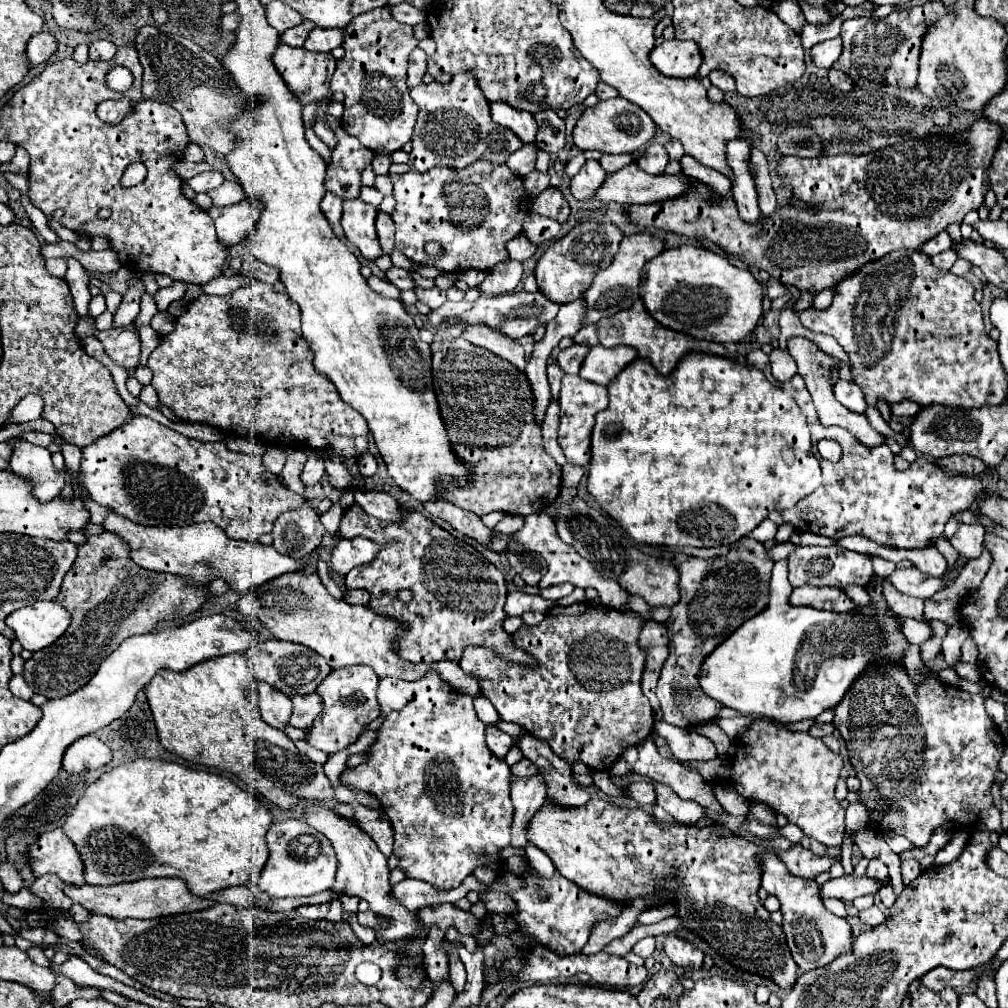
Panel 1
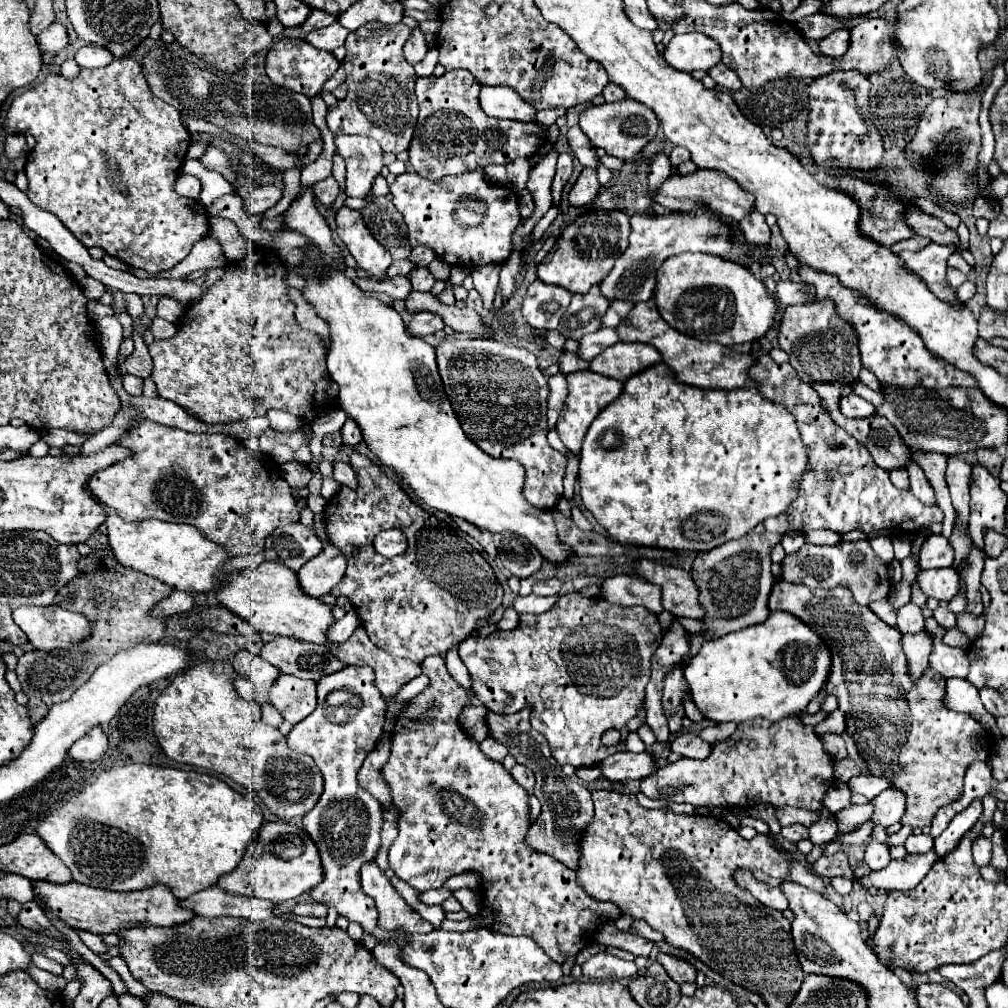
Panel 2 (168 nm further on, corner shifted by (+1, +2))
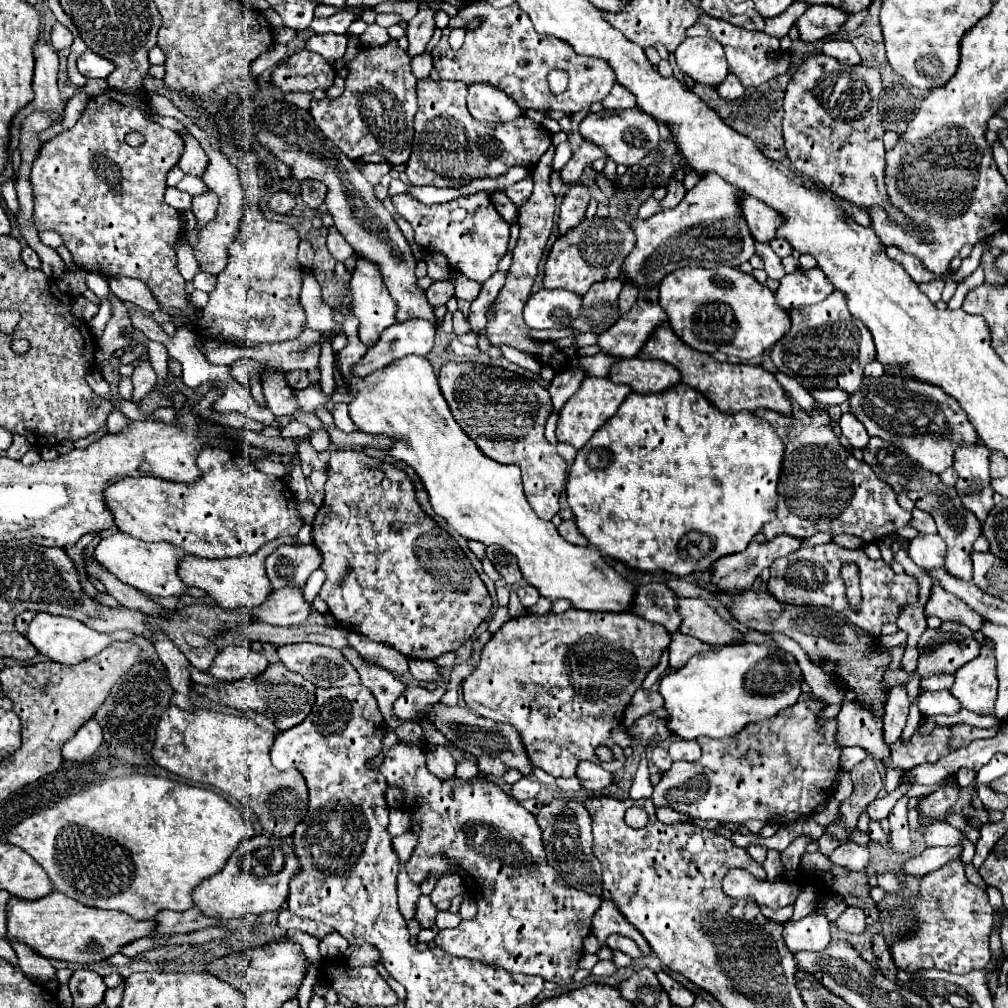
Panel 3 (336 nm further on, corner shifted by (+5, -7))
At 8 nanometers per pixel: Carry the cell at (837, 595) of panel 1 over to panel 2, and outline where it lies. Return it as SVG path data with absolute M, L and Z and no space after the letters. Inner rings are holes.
M778 581L768 597L770 611L786 611L804 621L812 631L824 639L832 655L830 675L826 679L826 691L836 695L840 709L848 715L848 733L854 737L860 755L870 767L872 775L886 775L894 779L896 787L906 795L906 811L902 815L902 825L924 827L930 825L936 811L948 803L954 803L962 795L964 771L974 759L988 759L988 747L992 745L990 733L970 715L948 711L942 705L946 679L936 671L928 669L918 683L912 683L906 667L906 655L902 651L902 633L896 627L886 625L868 607L860 607L852 599L846 599L846 589L810 589L804 585L792 585Z

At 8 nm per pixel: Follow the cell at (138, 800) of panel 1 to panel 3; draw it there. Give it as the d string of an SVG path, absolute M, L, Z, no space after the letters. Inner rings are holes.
M132 774L132 776L122 776L122 778L110 778L98 786L92 786L88 790L82 790L74 796L68 796L64 802L58 802L52 808L46 808L44 812L38 812L34 816L28 816L28 820L22 820L16 828L12 828L12 832L8 834L8 842L20 846L24 852L28 852L50 876L54 890L68 894L70 898L86 904L86 906L94 906L94 908L106 908L106 910L120 910L130 914L136 920L148 920L154 918L160 910L176 910L176 912L184 912L188 908L194 906L192 902L192 892L194 888L206 880L208 876L218 874L226 860L230 858L230 854L236 850L236 846L240 846L246 838L250 838L252 826L246 822L246 818L242 816L242 812L238 808L234 808L230 802L226 802L222 796L218 796L212 790L206 788L196 788L196 786L188 786L184 782L176 782L170 778L162 778L162 776L146 776L146 774Z

